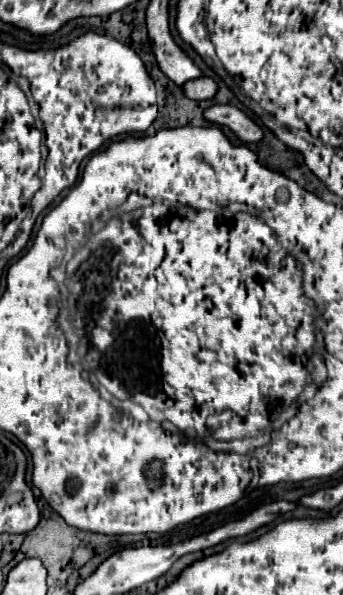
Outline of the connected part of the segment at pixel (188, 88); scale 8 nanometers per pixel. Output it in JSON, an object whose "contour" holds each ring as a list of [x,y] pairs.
{"contour":[[[198,77],[198,79],[192,79],[192,81],[186,81],[182,85],[182,91],[188,99],[194,99],[194,101],[204,101],[204,99],[212,99],[216,95],[216,83],[214,79],[210,77]]]}

